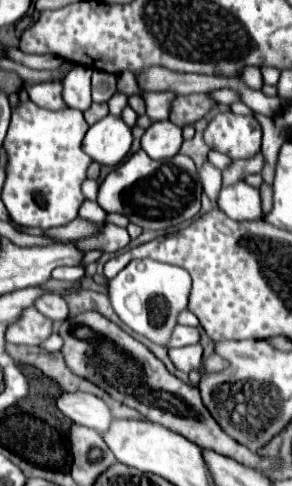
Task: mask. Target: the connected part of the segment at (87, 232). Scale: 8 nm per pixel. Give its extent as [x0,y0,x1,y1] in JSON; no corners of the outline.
[46,218,98,240]

